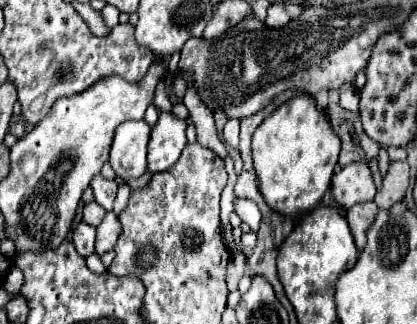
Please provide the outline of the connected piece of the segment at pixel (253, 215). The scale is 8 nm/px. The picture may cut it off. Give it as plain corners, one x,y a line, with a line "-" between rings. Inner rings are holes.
236,199
236,201
234,201
234,211
240,215
242,223
250,227
250,231
258,233
262,215
260,215
258,207
256,207
252,201
246,201
246,199

